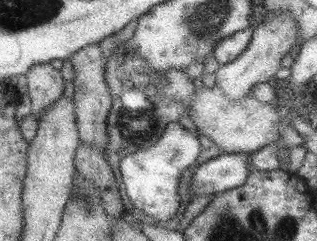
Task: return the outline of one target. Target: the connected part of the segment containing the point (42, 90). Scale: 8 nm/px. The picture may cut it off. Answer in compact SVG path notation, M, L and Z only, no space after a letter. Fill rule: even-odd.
M49 63L31 65L25 73L30 98L30 115L39 117L49 103L53 103L63 93L63 78L58 69Z

